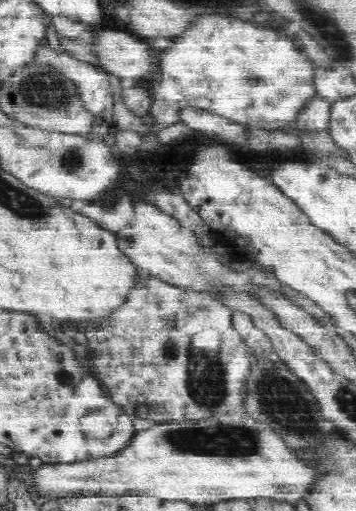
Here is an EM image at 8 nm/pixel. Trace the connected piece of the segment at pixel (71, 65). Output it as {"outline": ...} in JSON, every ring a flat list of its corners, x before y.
{"outline":[[47,46,39,50,35,60,47,61,61,67,63,75,71,77,79,85,83,103,97,119,97,129,87,135,87,138,110,139,114,131,111,110,113,84,108,76,93,65,71,57,65,51,48,50]]}

